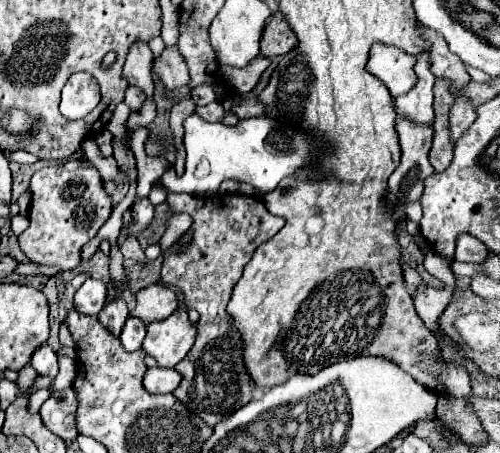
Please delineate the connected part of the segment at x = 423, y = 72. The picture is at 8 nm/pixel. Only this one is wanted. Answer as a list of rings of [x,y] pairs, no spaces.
[[[428,52],[418,54],[416,74],[418,74],[418,84],[414,86],[414,90],[404,94],[402,98],[396,98],[396,108],[404,118],[410,118],[410,122],[432,124],[434,122],[432,86],[434,86],[436,78],[430,72],[430,56],[428,56]]]

